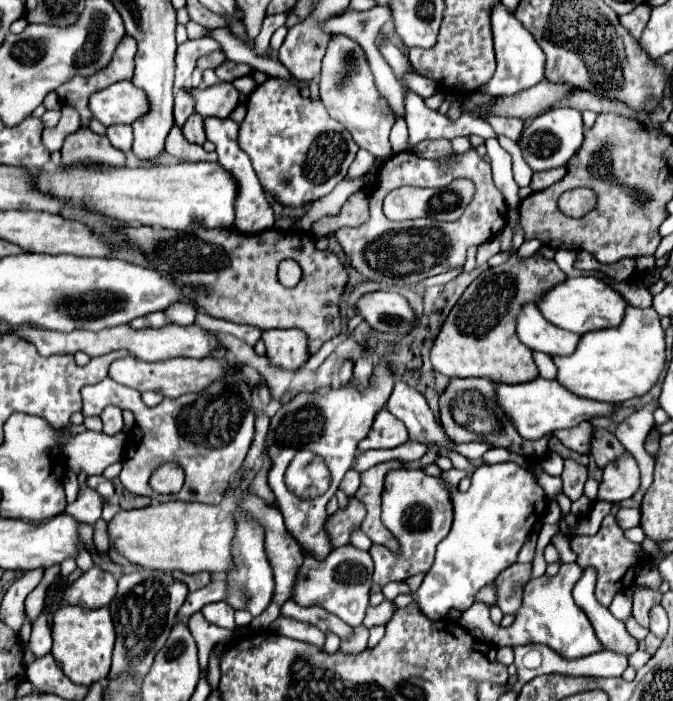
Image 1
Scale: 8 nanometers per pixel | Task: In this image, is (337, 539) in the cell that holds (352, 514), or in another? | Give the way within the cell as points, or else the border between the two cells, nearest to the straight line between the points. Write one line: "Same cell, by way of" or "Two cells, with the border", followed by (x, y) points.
Same cell, by way of (334, 536)

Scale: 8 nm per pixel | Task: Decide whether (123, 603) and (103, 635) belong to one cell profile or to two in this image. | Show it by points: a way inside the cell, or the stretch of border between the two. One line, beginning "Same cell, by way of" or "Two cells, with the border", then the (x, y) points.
Two cells, with the border (104, 682), (111, 668), (116, 639), (115, 626), (109, 607)

